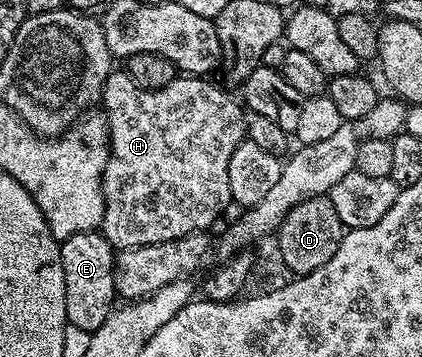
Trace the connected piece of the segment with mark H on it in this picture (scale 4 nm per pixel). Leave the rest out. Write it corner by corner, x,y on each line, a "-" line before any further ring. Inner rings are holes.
124,69
110,70
107,81
105,82
105,88
101,90
103,114
109,120
109,160
103,173
105,216
103,217
99,230
101,234
107,237
107,241
117,251
126,251
132,247
146,247
147,245
162,243
163,241
175,241
188,235
194,235
197,231
208,232
210,230
209,226
215,221
217,223
222,218
224,206
230,200
227,165
231,165
231,153
235,153
235,149
240,143
246,142
246,112
238,100
237,104
224,91
224,89
226,90
224,86
221,86
222,88
216,87
215,84
209,82
213,81
205,77
178,77
171,81
171,85
167,85
163,89
148,91
139,85
135,85
135,81
131,81
131,77

